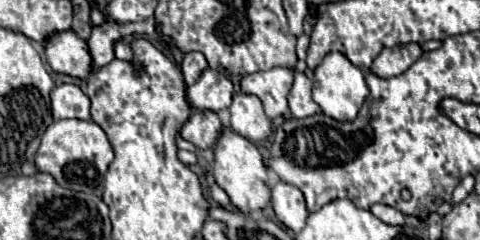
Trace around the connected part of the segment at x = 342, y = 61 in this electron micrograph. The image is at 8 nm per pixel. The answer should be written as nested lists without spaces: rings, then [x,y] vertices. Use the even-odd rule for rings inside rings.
[[[340,52],[327,54],[322,63],[313,70],[313,84],[315,84],[313,100],[319,104],[321,112],[341,122],[351,122],[351,118],[355,118],[355,114],[359,112],[359,106],[367,96],[367,84],[361,70],[353,66]]]

